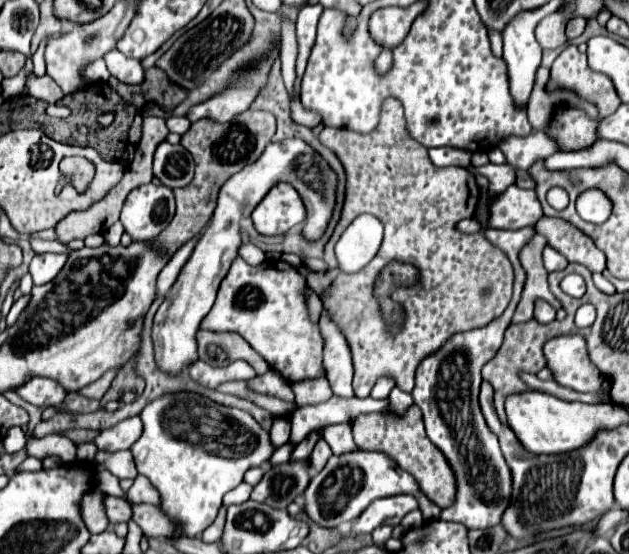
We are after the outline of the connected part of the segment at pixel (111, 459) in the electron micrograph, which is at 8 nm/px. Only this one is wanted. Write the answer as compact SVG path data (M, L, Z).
M97 451L95 465L97 465L97 469L109 469L119 479L125 479L125 477L135 479L137 477L137 469L135 469L131 451L117 451L117 453Z

